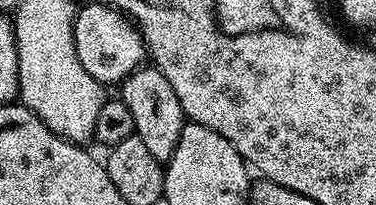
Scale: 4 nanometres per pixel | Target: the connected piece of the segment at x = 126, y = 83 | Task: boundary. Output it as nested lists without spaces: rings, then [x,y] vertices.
[[[145,64],[124,79],[118,96],[126,104],[126,108],[130,108],[130,116],[134,116],[134,137],[142,140],[143,146],[151,152],[154,160],[167,164],[170,156],[174,156],[178,136],[186,125],[182,104],[178,104],[178,96],[174,93],[174,88],[170,88],[170,80],[166,80],[166,76],[162,76],[162,72],[155,66]]]

